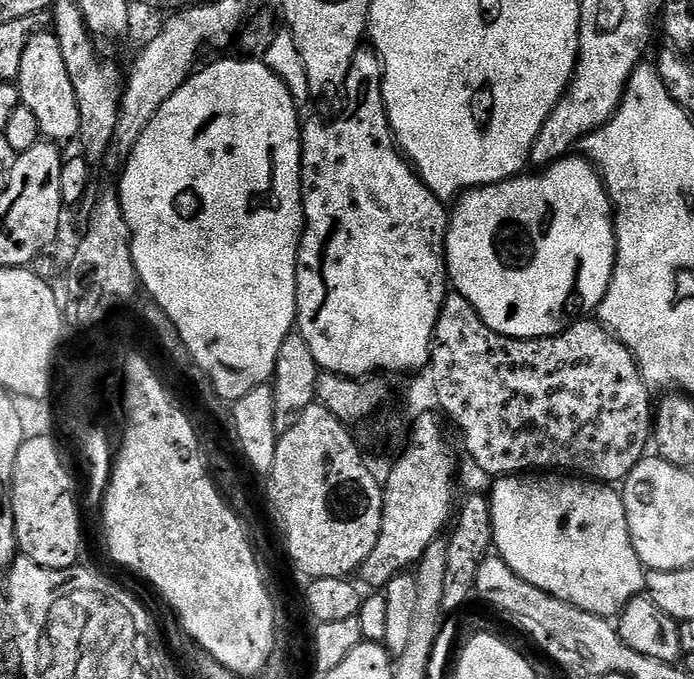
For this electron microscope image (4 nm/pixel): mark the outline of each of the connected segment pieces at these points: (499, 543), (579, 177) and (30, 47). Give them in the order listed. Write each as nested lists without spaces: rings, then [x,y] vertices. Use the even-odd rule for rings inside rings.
[[[517,474],[499,477],[493,484],[496,485],[493,486],[492,492],[490,491],[492,521],[494,522],[492,543],[500,559],[507,562],[510,570],[514,570],[514,574],[518,574],[518,578],[530,582],[530,586],[538,586],[538,590],[546,590],[554,598],[562,598],[590,614],[605,618],[619,617],[627,604],[645,591],[646,569],[643,562],[638,558],[638,554],[634,550],[634,542],[630,538],[630,526],[626,522],[624,497],[615,487],[587,478],[577,478],[572,474]]]
[[[569,154],[564,157],[562,160],[555,160],[553,164],[548,165],[547,168],[537,171],[535,174],[537,176],[528,176],[529,174],[521,174],[518,176],[512,177],[510,180],[503,180],[497,184],[487,184],[481,188],[470,188],[467,192],[463,193],[455,201],[454,207],[450,212],[450,219],[448,222],[448,243],[446,245],[446,255],[448,257],[448,279],[450,281],[451,287],[455,291],[462,294],[462,298],[466,298],[466,302],[470,302],[470,306],[474,306],[474,310],[478,310],[478,314],[482,318],[482,322],[486,322],[486,326],[490,326],[490,330],[494,330],[498,334],[503,336],[509,336],[515,340],[533,340],[539,336],[557,336],[559,332],[564,332],[567,328],[574,323],[577,319],[580,304],[584,304],[585,313],[592,314],[597,311],[602,302],[602,298],[606,294],[606,290],[610,286],[612,281],[612,271],[616,265],[616,221],[614,219],[614,213],[612,210],[612,199],[608,197],[608,189],[604,186],[604,181],[600,179],[600,173],[593,161],[591,159],[583,160],[582,157],[576,156],[577,154]]]
[[[35,32],[30,42],[26,42],[26,50],[22,53],[22,70],[18,70],[18,78],[14,83],[20,89],[20,103],[38,117],[40,134],[45,141],[75,141],[79,137],[78,94],[74,94],[74,85],[70,82],[70,73],[62,58],[62,46],[58,46],[55,32]]]

